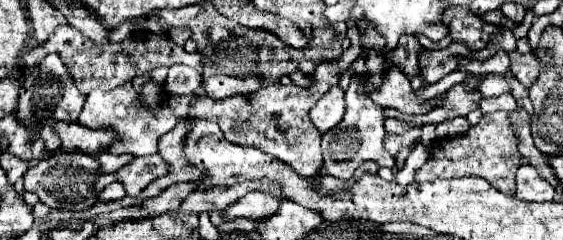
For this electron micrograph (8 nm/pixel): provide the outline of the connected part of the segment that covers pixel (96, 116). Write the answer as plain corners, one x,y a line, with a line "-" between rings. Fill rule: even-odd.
123,83
123,85
115,87
113,91
101,91
101,89
91,91
87,95
85,107
83,107
77,121
85,127
91,127
91,129
113,127
121,135
121,139
119,139
119,143
113,145
111,153
117,153
117,155
119,153
151,155
151,153
157,153
157,137
171,131
179,119
185,119
185,115
189,115
189,107
191,107
195,97
197,97
195,93
189,93
185,97
171,97
169,107
165,111
161,111
161,115
149,115
149,111
137,111
137,115
135,115
133,99
137,99
137,93
135,93
131,83

